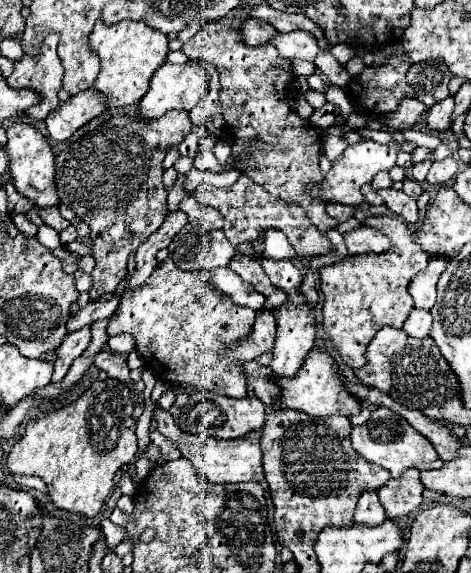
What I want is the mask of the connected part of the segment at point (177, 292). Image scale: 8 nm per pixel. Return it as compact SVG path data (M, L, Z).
M171 258L161 262L153 274L145 280L143 286L127 290L121 298L119 312L111 318L107 334L117 336L121 332L131 334L137 340L137 352L143 356L151 372L157 380L165 384L185 384L193 386L197 392L217 392L229 398L245 398L247 396L247 376L243 364L239 360L229 360L221 350L227 344L241 342L253 330L257 312L251 308L241 308L233 304L229 296L225 296L211 280L209 272L183 272L175 266Z

